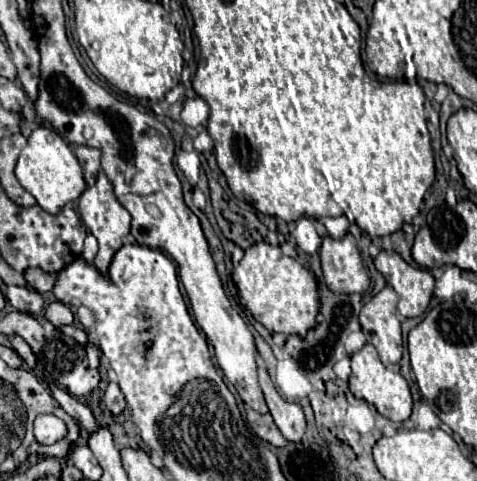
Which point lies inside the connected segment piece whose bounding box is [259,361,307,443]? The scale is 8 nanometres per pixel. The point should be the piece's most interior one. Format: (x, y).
(289, 416)

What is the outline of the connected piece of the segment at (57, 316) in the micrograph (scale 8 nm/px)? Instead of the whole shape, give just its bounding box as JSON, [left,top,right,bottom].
[45,301,73,327]

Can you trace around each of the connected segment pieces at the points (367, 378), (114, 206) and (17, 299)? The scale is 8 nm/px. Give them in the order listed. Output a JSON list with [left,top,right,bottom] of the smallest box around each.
[[349,343,413,423],[79,171,131,273],[7,285,43,315]]

